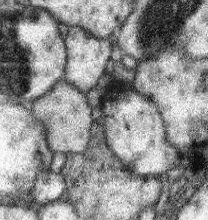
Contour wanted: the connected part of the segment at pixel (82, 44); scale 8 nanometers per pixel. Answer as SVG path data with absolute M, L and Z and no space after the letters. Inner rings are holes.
M72 25L69 28L66 40L68 41L69 52L71 54L66 79L85 92L97 88L101 84L103 76L107 74L109 64L113 60L113 40L111 38L103 39L102 37L94 36L87 28Z

